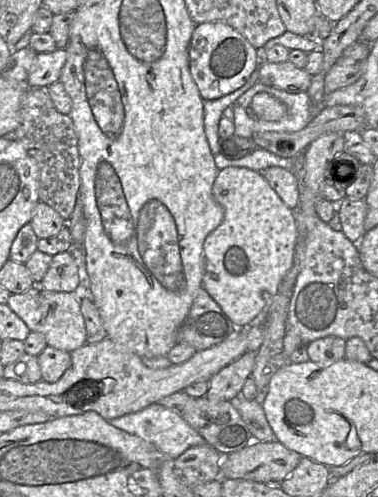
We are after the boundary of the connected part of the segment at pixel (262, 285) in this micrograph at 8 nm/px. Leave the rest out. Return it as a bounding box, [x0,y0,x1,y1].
[202,167,297,327]

